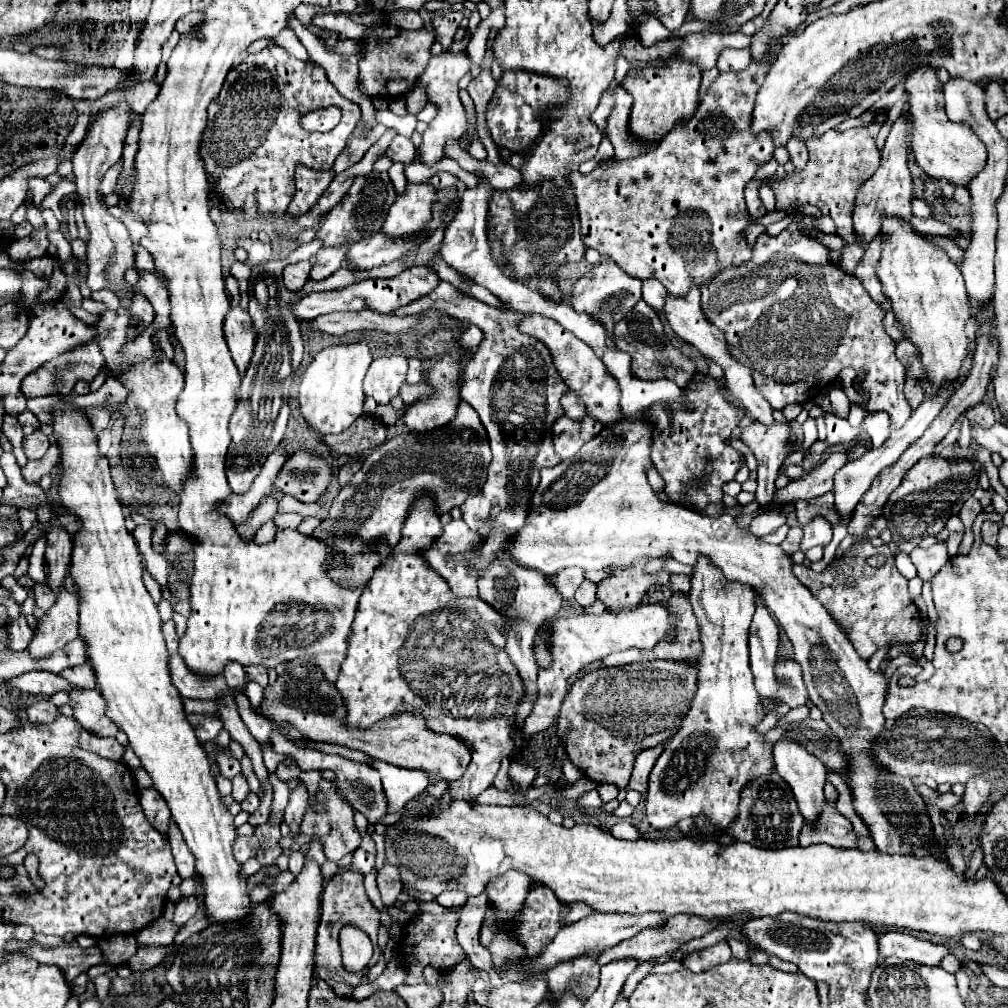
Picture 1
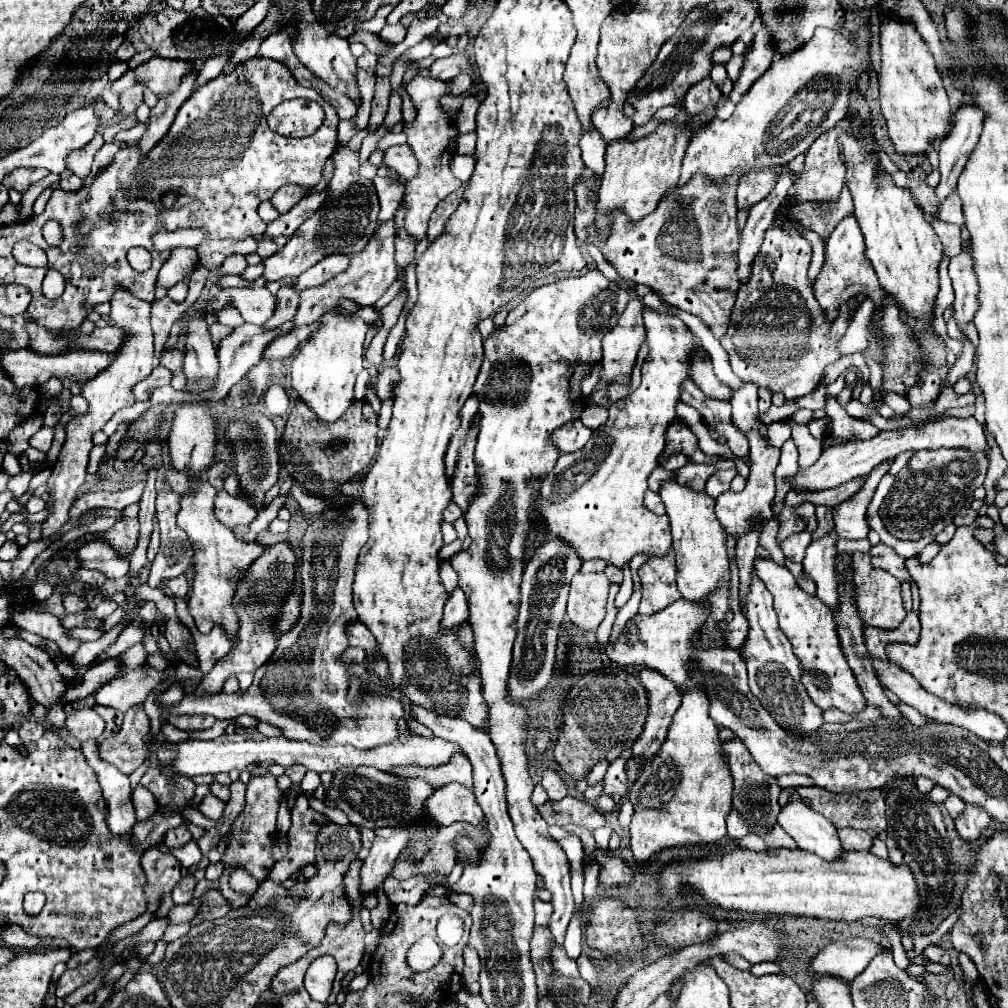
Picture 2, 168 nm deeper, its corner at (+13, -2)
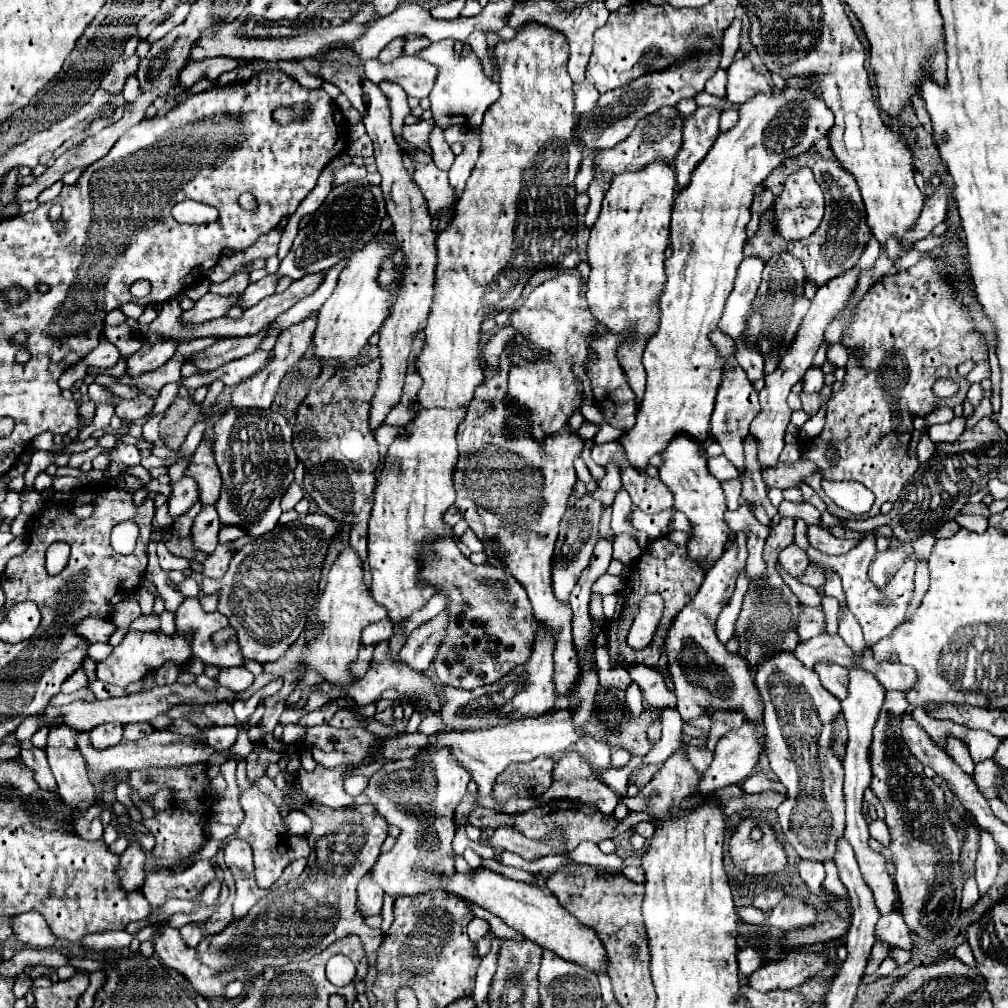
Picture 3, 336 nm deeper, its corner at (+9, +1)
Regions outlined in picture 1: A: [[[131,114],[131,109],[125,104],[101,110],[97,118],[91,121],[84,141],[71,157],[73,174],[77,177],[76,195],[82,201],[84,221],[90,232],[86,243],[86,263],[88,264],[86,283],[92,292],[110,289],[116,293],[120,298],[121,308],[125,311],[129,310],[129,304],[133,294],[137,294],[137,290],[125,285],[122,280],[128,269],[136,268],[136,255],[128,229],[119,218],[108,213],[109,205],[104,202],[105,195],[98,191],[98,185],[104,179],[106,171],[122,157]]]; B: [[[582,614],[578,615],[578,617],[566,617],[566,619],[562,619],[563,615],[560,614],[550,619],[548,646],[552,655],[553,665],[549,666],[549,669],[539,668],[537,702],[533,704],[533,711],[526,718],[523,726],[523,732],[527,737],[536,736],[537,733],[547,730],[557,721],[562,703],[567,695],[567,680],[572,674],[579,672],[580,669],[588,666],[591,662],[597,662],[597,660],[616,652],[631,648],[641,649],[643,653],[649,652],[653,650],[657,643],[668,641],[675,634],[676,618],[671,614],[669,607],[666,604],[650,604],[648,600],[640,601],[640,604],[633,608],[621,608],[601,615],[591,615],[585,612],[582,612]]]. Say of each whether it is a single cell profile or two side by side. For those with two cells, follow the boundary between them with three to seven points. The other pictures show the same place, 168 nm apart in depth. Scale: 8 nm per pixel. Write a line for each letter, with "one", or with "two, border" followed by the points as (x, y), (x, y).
A: one
B: one

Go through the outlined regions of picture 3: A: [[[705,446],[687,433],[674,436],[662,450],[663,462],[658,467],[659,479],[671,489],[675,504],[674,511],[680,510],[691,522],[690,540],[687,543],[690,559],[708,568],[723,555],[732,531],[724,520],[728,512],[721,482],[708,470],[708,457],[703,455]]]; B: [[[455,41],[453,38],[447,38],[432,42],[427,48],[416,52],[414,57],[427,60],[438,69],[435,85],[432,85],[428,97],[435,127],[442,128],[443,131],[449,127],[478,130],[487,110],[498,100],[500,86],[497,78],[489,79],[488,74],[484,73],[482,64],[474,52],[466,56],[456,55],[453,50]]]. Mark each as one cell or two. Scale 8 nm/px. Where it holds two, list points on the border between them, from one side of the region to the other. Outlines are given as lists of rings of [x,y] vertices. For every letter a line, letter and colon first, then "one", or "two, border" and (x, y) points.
A: one
B: one

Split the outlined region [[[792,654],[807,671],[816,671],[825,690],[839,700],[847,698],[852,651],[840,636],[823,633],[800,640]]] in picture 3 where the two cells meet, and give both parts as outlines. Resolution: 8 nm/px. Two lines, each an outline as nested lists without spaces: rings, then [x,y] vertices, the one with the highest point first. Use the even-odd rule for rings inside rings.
[[[827,633],[800,640],[792,654],[807,671],[814,671],[821,665],[849,667],[852,661],[851,648],[845,641],[838,635],[832,637]]]
[[[821,665],[814,668],[818,674],[821,685],[839,700],[848,696],[848,667],[839,665]]]

